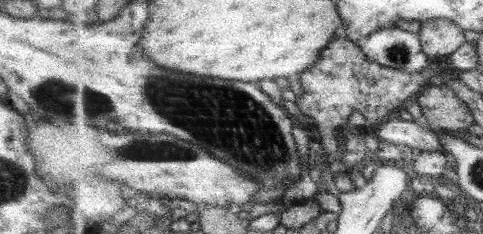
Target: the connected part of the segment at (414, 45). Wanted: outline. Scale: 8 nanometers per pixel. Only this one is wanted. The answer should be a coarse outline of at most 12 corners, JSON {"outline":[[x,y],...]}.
{"outline":[[398,27],[362,43],[367,60],[409,74],[429,66],[420,33]]}

